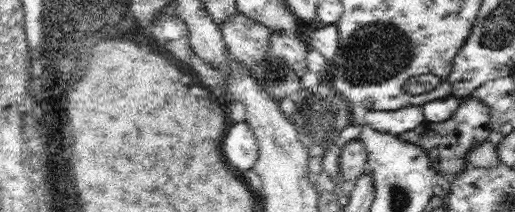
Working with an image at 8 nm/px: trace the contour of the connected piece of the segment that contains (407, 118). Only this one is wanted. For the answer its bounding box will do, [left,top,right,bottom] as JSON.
[365,106,425,134]

